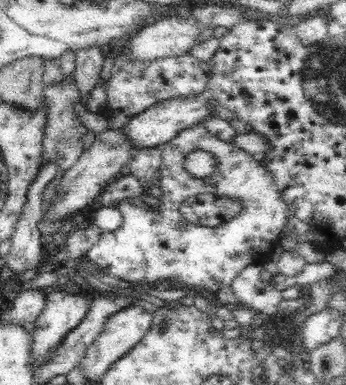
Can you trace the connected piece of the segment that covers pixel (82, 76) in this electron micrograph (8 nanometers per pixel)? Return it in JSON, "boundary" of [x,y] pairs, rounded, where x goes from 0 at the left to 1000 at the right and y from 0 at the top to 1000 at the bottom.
{"boundary":[[[257,119],[220,132],[220,177],[211,203],[228,229],[234,268],[243,273],[254,255],[254,242],[266,226],[289,208],[292,174],[303,143],[292,119]]]}

